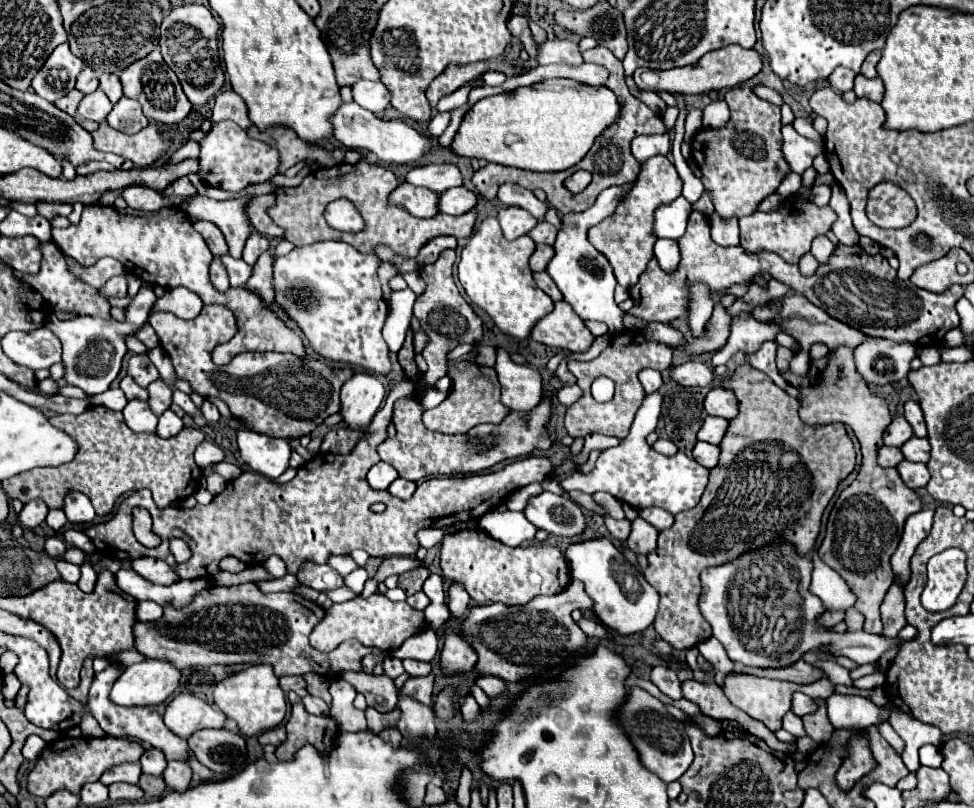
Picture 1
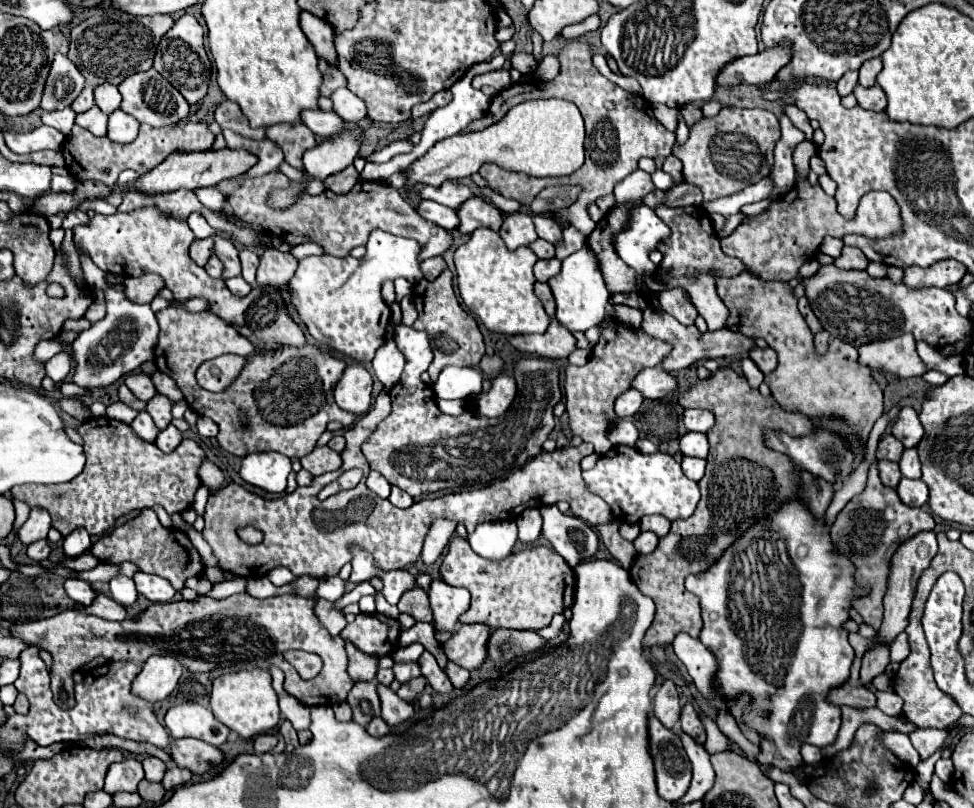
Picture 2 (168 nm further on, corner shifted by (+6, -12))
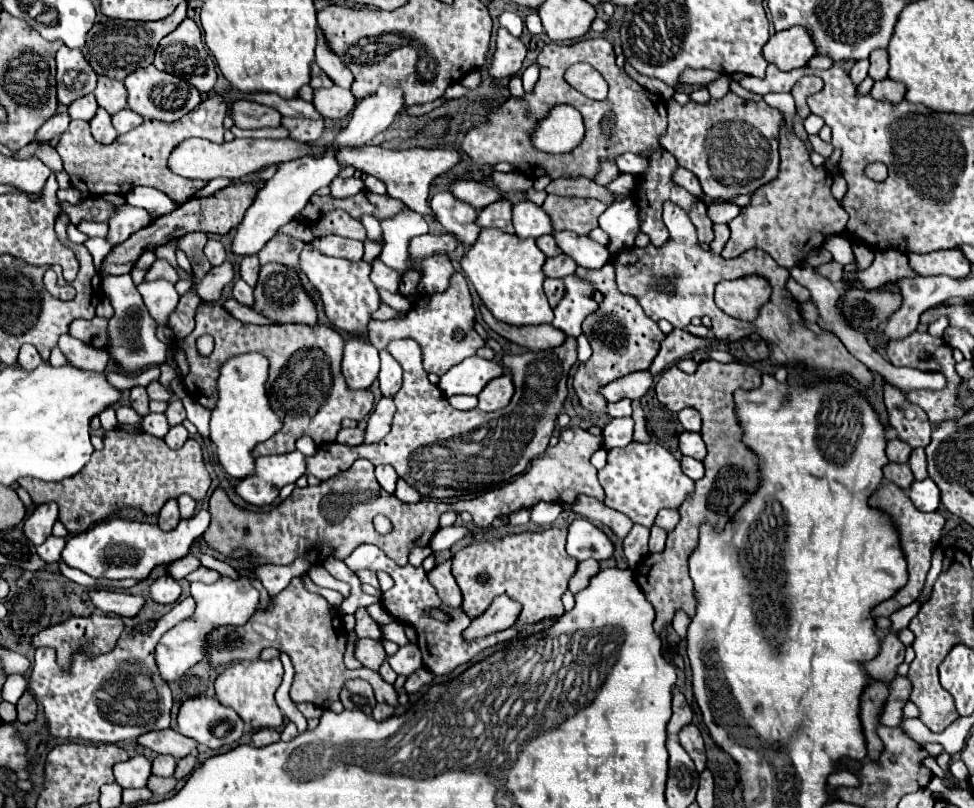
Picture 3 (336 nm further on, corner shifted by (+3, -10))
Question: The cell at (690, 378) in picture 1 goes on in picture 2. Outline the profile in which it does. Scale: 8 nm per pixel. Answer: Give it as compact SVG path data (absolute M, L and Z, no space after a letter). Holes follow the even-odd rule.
M643 368L631 382L631 388L639 390L645 400L663 398L667 394L677 392L677 382L663 368Z

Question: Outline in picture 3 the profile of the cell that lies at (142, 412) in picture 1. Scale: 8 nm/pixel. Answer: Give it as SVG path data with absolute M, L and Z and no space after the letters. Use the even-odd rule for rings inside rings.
M146 414L140 424L142 424L142 430L146 434L152 434L156 438L164 438L166 432L168 432L168 428L170 428L164 414Z

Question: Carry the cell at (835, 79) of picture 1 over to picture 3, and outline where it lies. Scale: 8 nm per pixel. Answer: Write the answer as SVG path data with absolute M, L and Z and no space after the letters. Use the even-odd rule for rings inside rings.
M860 60L860 62L856 62L856 64L850 68L852 84L858 86L866 76L868 76L868 60Z

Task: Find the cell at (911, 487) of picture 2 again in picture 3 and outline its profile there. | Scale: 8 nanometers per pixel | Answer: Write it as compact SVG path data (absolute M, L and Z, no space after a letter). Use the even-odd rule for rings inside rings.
M930 478L922 482L912 482L912 486L908 488L908 496L912 504L922 512L932 512L940 504L940 490Z

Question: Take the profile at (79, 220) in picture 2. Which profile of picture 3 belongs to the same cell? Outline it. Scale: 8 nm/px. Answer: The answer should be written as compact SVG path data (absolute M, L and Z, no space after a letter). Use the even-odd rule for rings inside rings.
M80 220L78 224L78 230L84 232L86 236L100 236L100 238L106 238L106 232L108 232L108 226L102 224L102 222L92 222L92 220Z

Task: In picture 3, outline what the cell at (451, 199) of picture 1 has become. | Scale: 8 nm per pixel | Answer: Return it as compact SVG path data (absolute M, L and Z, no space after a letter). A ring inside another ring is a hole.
M502 198L494 204L488 204L486 208L482 208L478 212L476 224L480 224L480 228L498 228L498 230L504 230L508 234L514 234L512 204L506 198Z

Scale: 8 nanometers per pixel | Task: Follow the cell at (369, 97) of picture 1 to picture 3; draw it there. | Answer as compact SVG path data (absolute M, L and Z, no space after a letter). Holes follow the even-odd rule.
M318 88L314 90L314 106L318 108L318 112L322 112L326 118L332 120L344 120L352 114L354 106L356 106L356 98L350 90L346 88Z

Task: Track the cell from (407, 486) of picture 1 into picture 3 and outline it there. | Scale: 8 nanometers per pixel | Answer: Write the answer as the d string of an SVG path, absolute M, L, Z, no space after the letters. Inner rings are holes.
M402 478L398 480L398 484L396 484L396 498L398 500L402 500L402 502L406 502L406 504L412 504L412 502L418 502L418 500L422 500L422 496L412 488L412 486L408 486Z

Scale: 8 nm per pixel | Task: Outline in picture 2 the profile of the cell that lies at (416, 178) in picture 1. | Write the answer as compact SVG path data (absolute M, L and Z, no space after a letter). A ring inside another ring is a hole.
M447 180L437 188L423 186L421 196L427 198L427 200L435 200L435 202L439 202L443 206L449 206L449 208L459 208L463 202L467 202L475 194L467 186L463 186L463 184L455 182L455 180Z

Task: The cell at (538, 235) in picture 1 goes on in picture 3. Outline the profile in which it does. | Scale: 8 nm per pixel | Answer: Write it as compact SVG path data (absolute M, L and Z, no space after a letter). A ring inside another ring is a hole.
M546 234L546 236L540 236L538 240L536 240L536 244L538 244L538 248L546 254L546 256L558 256L562 250L560 248L556 248L556 244L554 244L554 238L550 236L550 234Z

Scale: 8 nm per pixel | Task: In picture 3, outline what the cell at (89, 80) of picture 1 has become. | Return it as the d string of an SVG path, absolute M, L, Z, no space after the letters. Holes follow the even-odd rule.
M88 94L88 96L82 96L78 100L74 100L70 106L68 106L68 114L72 118L78 118L78 120L86 120L90 122L94 118L94 112L96 112L98 104L96 104L96 98L94 94Z

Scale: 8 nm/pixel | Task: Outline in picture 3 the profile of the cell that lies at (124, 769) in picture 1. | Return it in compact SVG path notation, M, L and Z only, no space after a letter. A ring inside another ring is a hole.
M134 756L126 762L114 764L114 778L122 788L144 788L150 776L150 760Z

